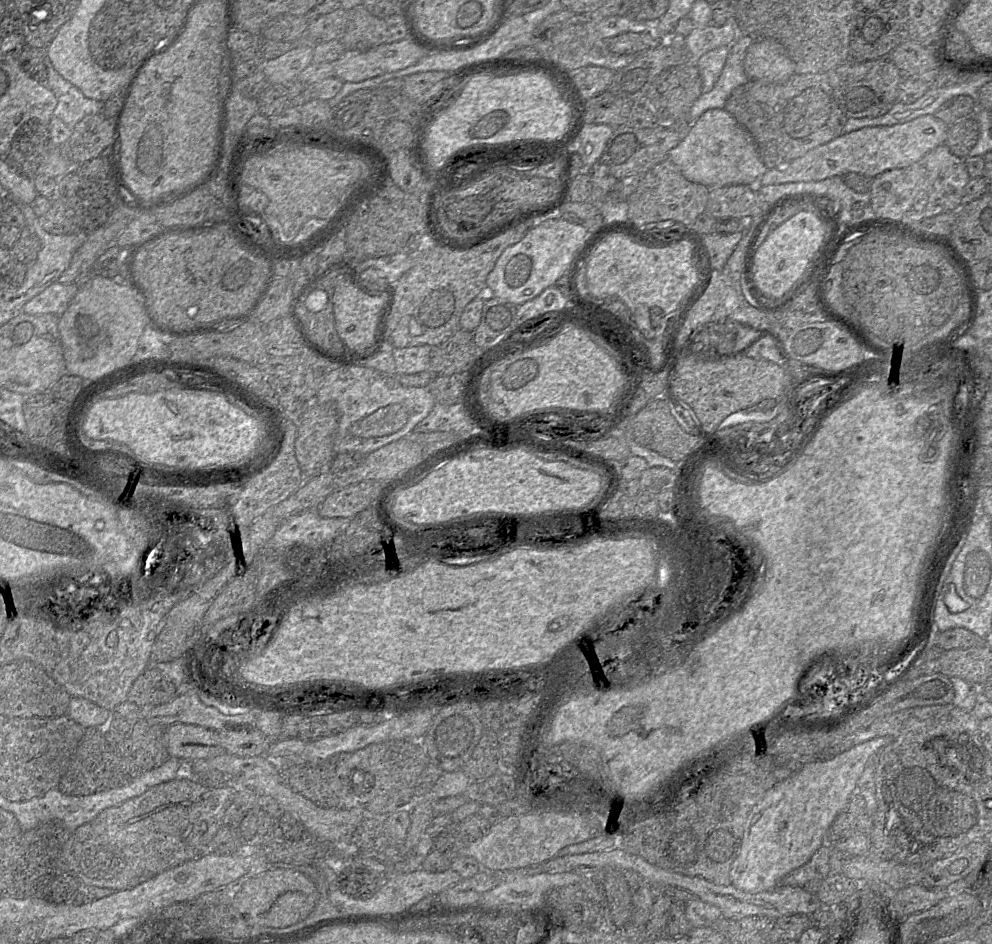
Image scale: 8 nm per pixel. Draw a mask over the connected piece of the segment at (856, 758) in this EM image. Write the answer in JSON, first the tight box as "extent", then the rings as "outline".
{"extent":[730,736,893,893],"outline":[[[893,736],[876,737],[830,759],[807,763],[767,790],[746,818],[741,848],[730,869],[731,884],[748,893],[771,890],[785,875],[808,862],[823,844],[827,844],[827,830],[856,791],[857,780],[870,757],[892,741]]]}

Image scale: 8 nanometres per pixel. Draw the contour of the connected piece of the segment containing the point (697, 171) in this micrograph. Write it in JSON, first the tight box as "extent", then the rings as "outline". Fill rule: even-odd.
{"extent":[667,109,768,188],"outline":[[[725,109],[704,112],[691,125],[685,138],[668,153],[667,159],[678,166],[688,181],[708,188],[729,185],[756,186],[768,170],[760,158],[751,134]]]}

